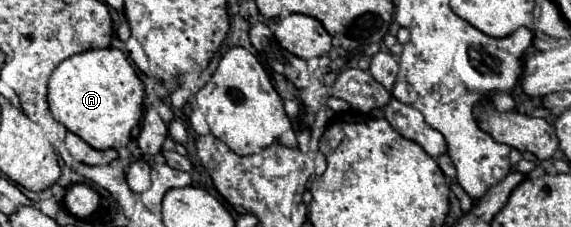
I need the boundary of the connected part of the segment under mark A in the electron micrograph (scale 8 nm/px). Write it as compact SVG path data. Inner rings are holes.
M88 49L64 59L50 75L48 83L48 107L54 119L64 125L68 131L84 139L90 147L96 149L118 149L130 141L130 129L138 123L142 115L142 81L138 79L136 71L128 63L128 57L120 49Z

